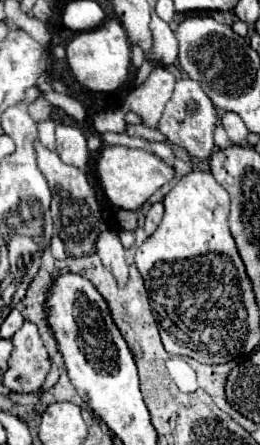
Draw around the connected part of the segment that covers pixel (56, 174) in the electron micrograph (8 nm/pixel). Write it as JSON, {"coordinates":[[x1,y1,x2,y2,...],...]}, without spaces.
{"coordinates":[[39,141,35,143,35,151,37,151,37,165,53,191,51,215,55,221,55,231,59,233,61,241,65,243,67,253,71,257,85,257,87,253,95,253,95,237,99,237,99,233,103,231,103,221,101,221,95,189,89,185,89,181,81,169,63,163,57,153,49,151]]}

